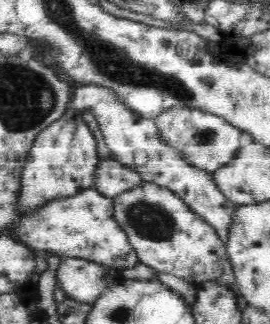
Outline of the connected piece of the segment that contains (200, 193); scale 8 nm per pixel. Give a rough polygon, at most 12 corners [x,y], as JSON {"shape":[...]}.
{"shape":[[98,83],[74,110],[96,118],[113,160],[170,189],[226,240],[235,204],[153,120]]}

